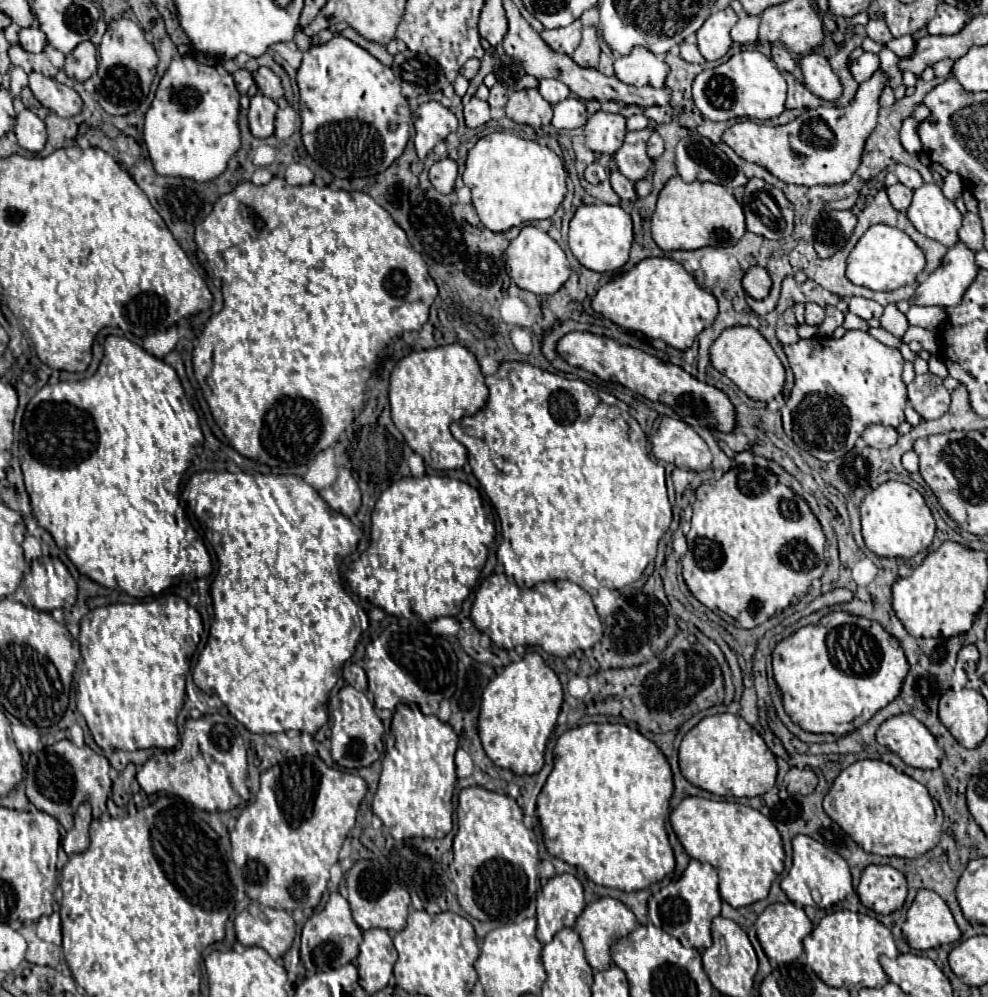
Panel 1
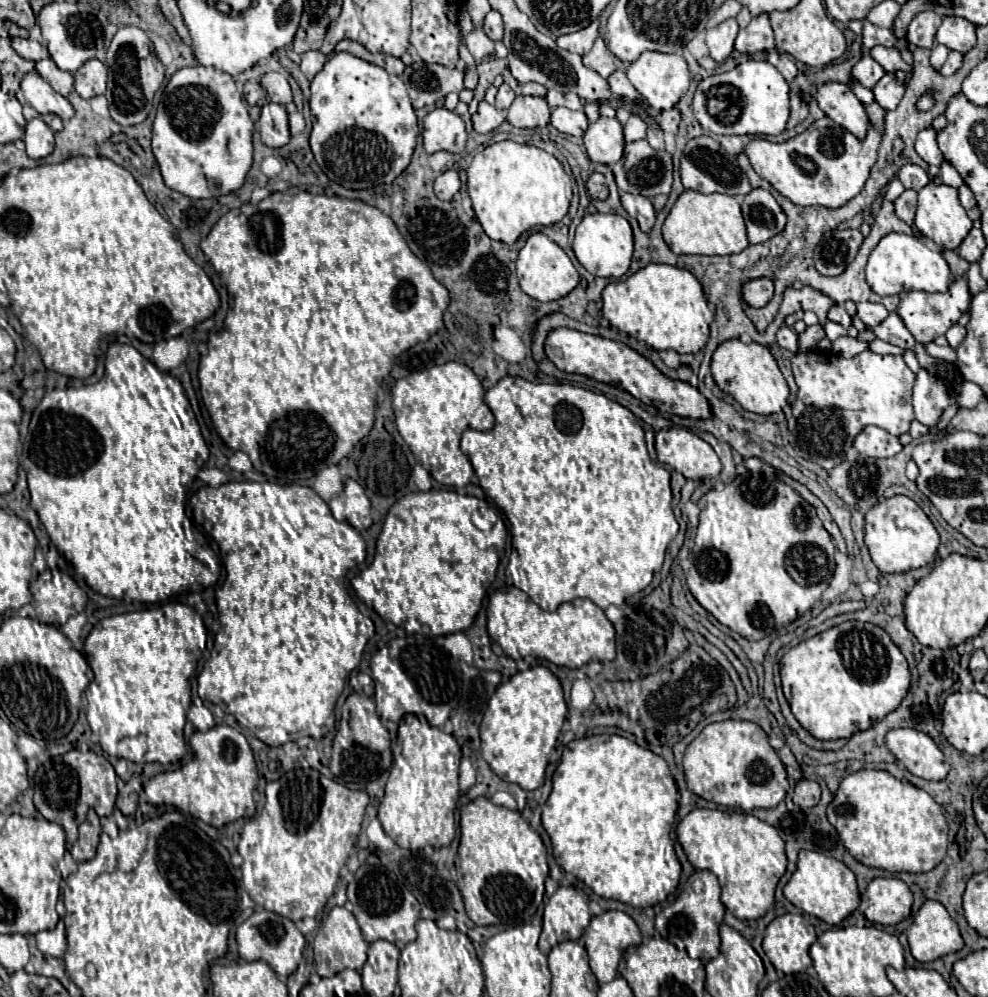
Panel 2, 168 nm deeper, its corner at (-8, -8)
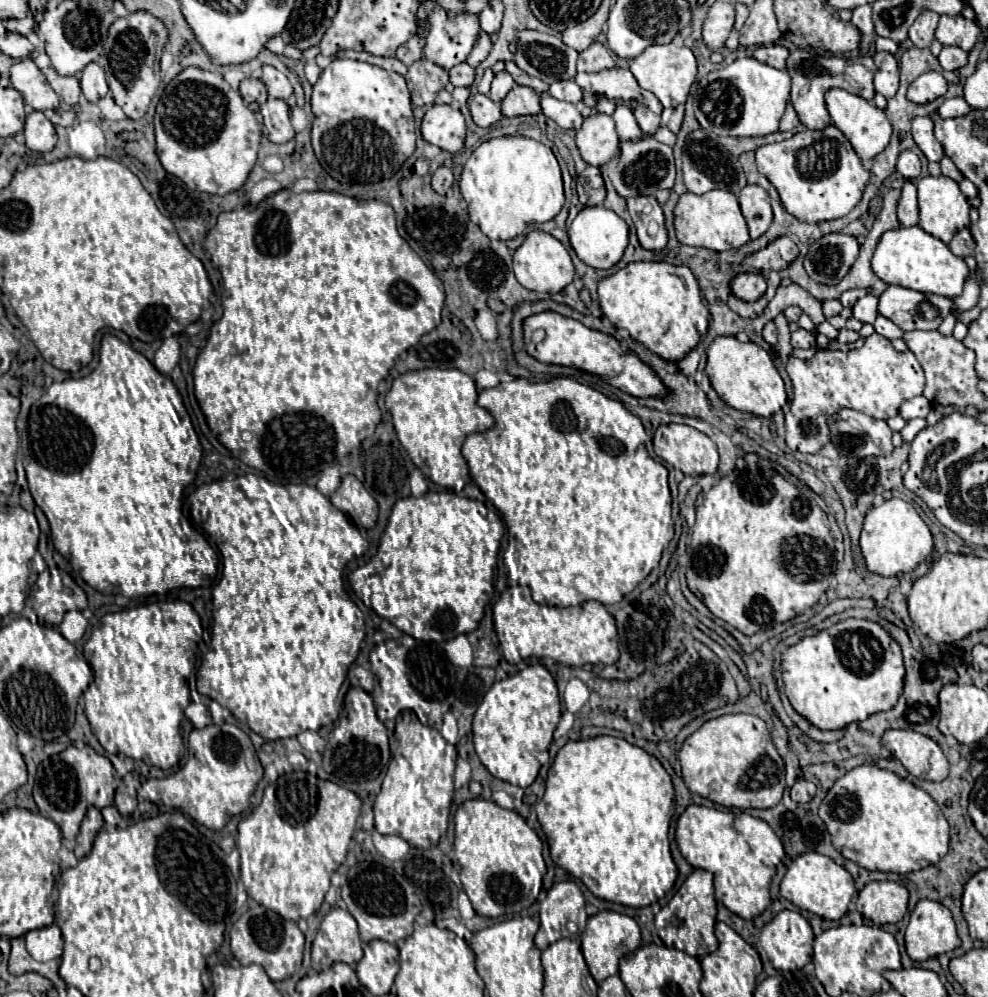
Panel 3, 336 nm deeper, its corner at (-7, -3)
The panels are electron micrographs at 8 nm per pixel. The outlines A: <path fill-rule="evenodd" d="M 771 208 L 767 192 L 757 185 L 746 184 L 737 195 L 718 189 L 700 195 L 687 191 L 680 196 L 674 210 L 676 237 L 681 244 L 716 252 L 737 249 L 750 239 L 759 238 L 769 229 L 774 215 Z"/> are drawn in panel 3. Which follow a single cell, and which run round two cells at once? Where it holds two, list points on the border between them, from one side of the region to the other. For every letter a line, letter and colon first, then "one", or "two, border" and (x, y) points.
A: two, border (737, 195), (739, 209), (746, 222), (750, 238)

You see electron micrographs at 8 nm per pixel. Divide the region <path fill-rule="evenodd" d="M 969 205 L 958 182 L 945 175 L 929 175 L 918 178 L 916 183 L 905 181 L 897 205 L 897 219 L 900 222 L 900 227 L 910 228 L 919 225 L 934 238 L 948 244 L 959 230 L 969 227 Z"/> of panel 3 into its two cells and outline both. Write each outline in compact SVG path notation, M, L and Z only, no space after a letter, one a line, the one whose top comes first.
M925 176L916 181L918 195L919 226L934 238L948 244L955 234L969 227L970 204L961 192L958 182L948 176Z
M905 181L897 205L897 219L900 227L910 228L919 225L918 195L916 183Z

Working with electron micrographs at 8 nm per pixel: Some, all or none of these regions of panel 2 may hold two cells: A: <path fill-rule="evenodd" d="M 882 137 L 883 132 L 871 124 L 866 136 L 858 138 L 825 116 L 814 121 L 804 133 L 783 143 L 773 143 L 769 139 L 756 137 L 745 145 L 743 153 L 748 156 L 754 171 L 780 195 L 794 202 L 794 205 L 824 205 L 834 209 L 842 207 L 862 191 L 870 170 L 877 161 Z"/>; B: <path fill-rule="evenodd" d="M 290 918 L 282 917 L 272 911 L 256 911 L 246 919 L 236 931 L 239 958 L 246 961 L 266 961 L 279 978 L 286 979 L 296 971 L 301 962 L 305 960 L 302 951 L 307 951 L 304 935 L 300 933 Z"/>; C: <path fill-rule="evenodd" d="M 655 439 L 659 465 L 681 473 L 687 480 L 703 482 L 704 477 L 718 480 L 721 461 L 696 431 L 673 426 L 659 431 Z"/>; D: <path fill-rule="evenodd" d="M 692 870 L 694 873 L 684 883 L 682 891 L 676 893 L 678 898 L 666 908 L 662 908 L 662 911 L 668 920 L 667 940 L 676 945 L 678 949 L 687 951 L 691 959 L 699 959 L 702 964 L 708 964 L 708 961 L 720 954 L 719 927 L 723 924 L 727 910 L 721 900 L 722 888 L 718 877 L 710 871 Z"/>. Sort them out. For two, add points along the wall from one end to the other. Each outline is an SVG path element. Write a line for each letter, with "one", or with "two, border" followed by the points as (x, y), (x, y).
A: one
B: one
C: one
D: one

